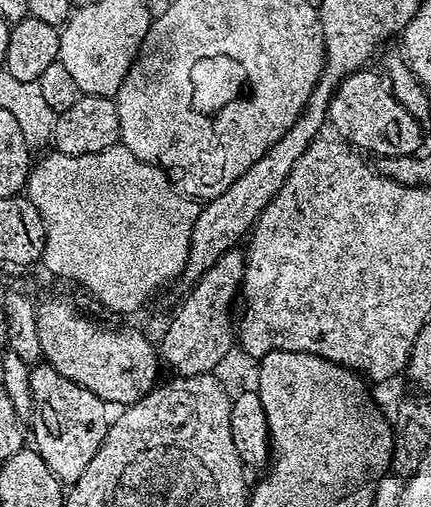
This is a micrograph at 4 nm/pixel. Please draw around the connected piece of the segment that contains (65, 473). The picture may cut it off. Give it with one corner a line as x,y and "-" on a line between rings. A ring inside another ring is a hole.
40,363
32,369
32,416
30,418
30,437
34,442
36,452
42,455
46,467
62,483
71,483
78,480
82,471
86,471
86,463
98,455
98,451
104,445
110,424
109,406
98,395
86,391
78,383
66,379
66,375
60,375
52,365

